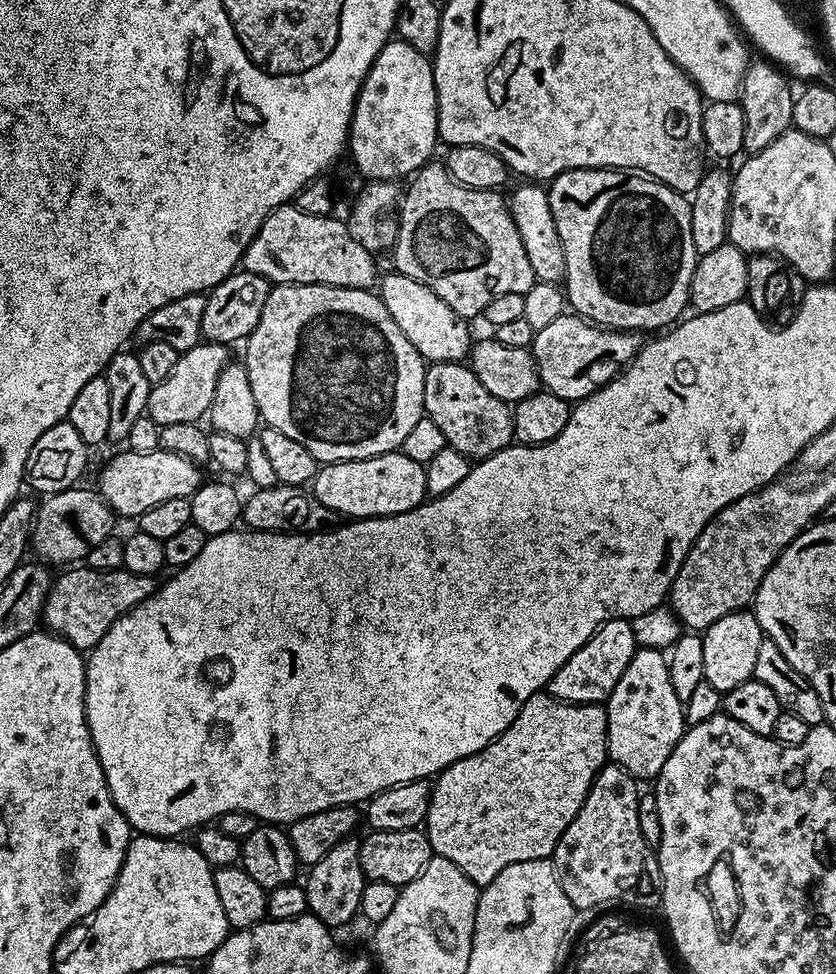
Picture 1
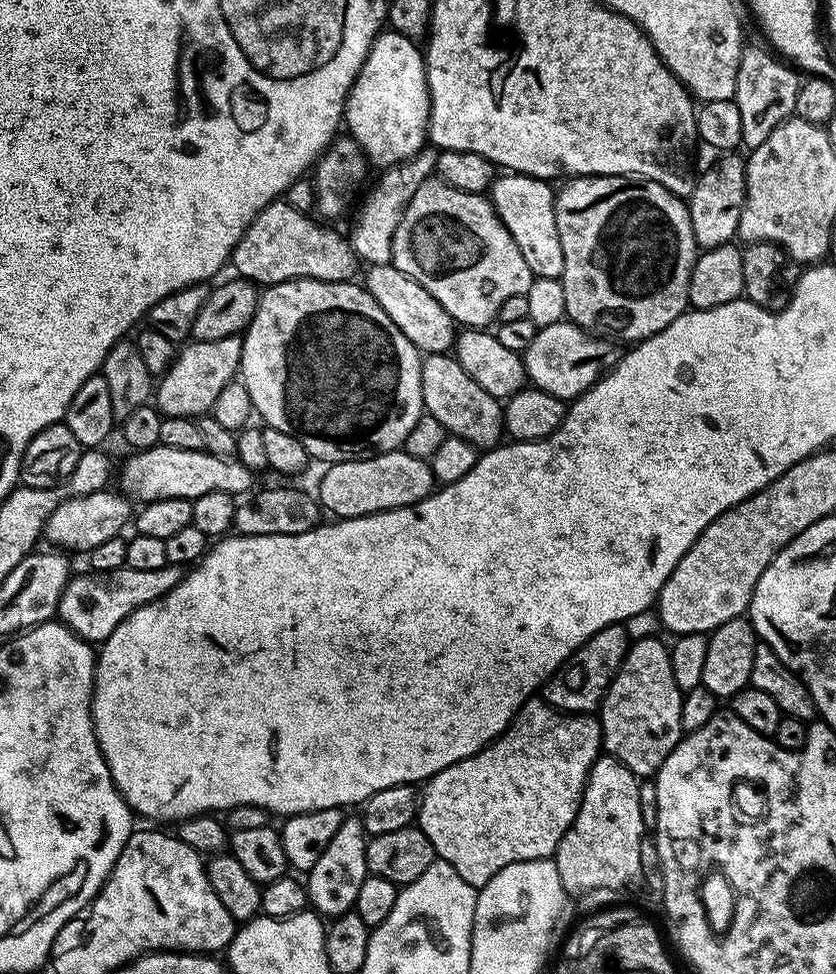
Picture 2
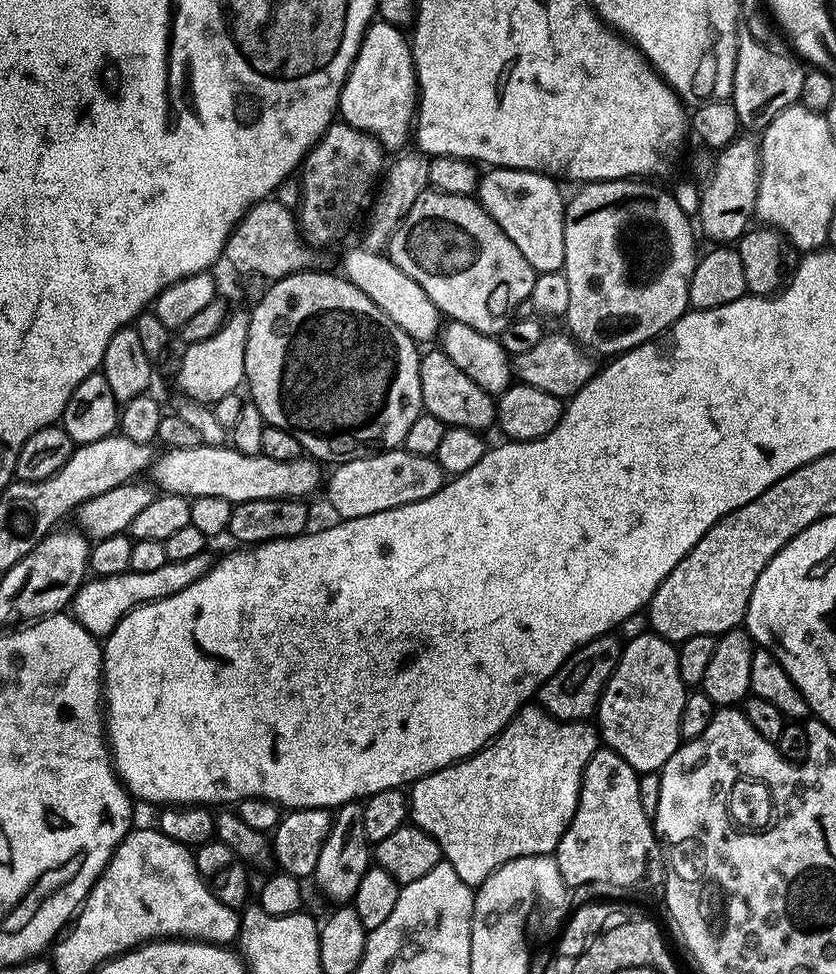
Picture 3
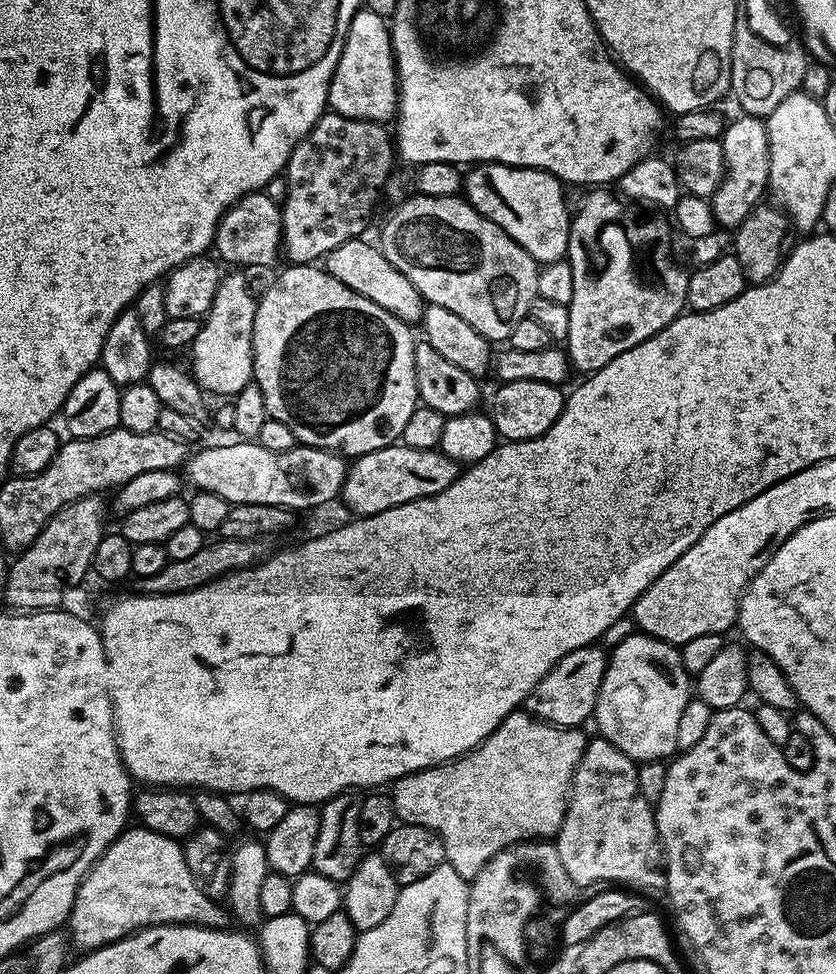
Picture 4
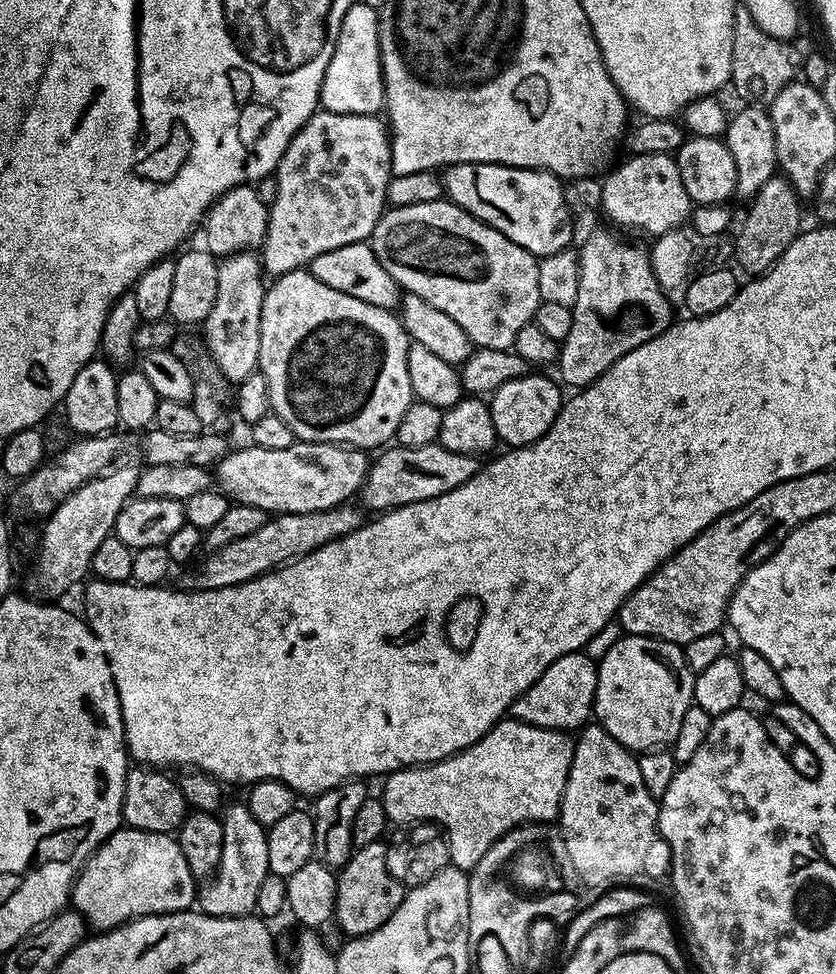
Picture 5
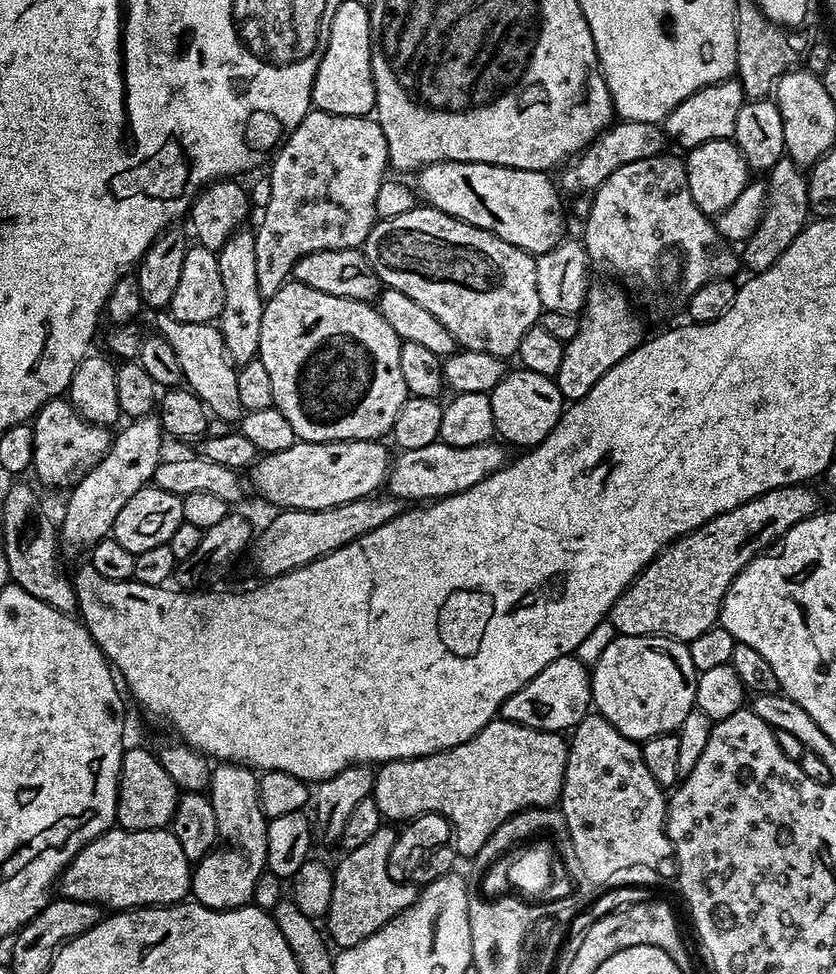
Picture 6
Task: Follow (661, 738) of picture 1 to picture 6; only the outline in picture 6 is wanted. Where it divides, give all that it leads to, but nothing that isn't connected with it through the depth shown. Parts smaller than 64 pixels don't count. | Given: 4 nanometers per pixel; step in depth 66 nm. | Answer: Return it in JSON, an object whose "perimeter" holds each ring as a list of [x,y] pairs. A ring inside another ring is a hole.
{"perimeter":[[[618,634],[606,646],[604,651],[602,651],[602,656],[598,658],[596,664],[591,665],[590,675],[592,678],[592,703],[595,711],[599,715],[606,717],[626,738],[637,742],[643,742],[655,736],[661,736],[662,734],[675,734],[679,732],[682,721],[686,718],[686,714],[690,714],[693,708],[696,707],[696,678],[698,673],[694,662],[690,662],[690,650],[688,649],[687,643],[679,640],[671,640],[665,636],[621,636]]]}

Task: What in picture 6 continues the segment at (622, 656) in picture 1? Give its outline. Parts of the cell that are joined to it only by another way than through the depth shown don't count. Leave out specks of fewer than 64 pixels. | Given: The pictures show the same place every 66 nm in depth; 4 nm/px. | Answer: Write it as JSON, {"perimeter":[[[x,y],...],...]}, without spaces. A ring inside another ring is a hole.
{"perimeter":[[[570,655],[550,662],[550,666],[546,666],[546,670],[530,678],[530,682],[522,686],[522,690],[510,694],[510,698],[501,702],[499,715],[527,728],[564,734],[576,728],[578,722],[582,722],[582,718],[589,715],[592,707],[592,678],[589,665],[577,660],[575,655]]]}

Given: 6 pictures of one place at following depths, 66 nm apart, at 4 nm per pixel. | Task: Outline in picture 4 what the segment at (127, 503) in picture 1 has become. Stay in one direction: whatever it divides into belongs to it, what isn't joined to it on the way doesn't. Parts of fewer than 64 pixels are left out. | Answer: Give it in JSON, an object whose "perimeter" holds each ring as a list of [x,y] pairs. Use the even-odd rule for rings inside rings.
{"perimeter":[[[239,442],[240,444],[224,444],[221,448],[204,448],[201,452],[193,451],[190,459],[187,461],[186,469],[188,468],[188,476],[186,472],[186,480],[193,485],[193,489],[209,492],[210,494],[218,494],[222,498],[226,498],[226,502],[229,506],[233,504],[265,504],[266,506],[282,506],[283,508],[290,508],[293,510],[299,510],[299,508],[316,508],[319,504],[328,504],[332,499],[341,495],[344,479],[348,473],[348,464],[345,457],[334,453],[327,452],[324,448],[310,448],[307,446],[297,446],[286,450],[285,452],[275,452],[274,450],[266,450],[261,444],[255,442]]]}

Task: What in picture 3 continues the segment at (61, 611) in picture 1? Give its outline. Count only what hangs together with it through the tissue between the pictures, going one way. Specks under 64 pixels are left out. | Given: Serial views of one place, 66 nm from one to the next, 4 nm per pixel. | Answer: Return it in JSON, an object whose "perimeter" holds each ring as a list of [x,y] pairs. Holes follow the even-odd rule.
{"perimeter":[[[205,550],[202,554],[193,554],[182,562],[169,560],[160,569],[150,570],[146,574],[129,570],[117,576],[85,579],[74,594],[70,614],[91,636],[107,638],[131,608],[140,604],[153,604],[162,598],[170,598],[170,594],[178,594],[178,590],[186,590],[186,586],[194,586],[198,578],[202,578],[211,570],[213,563],[214,556],[211,556],[211,551]]]}

